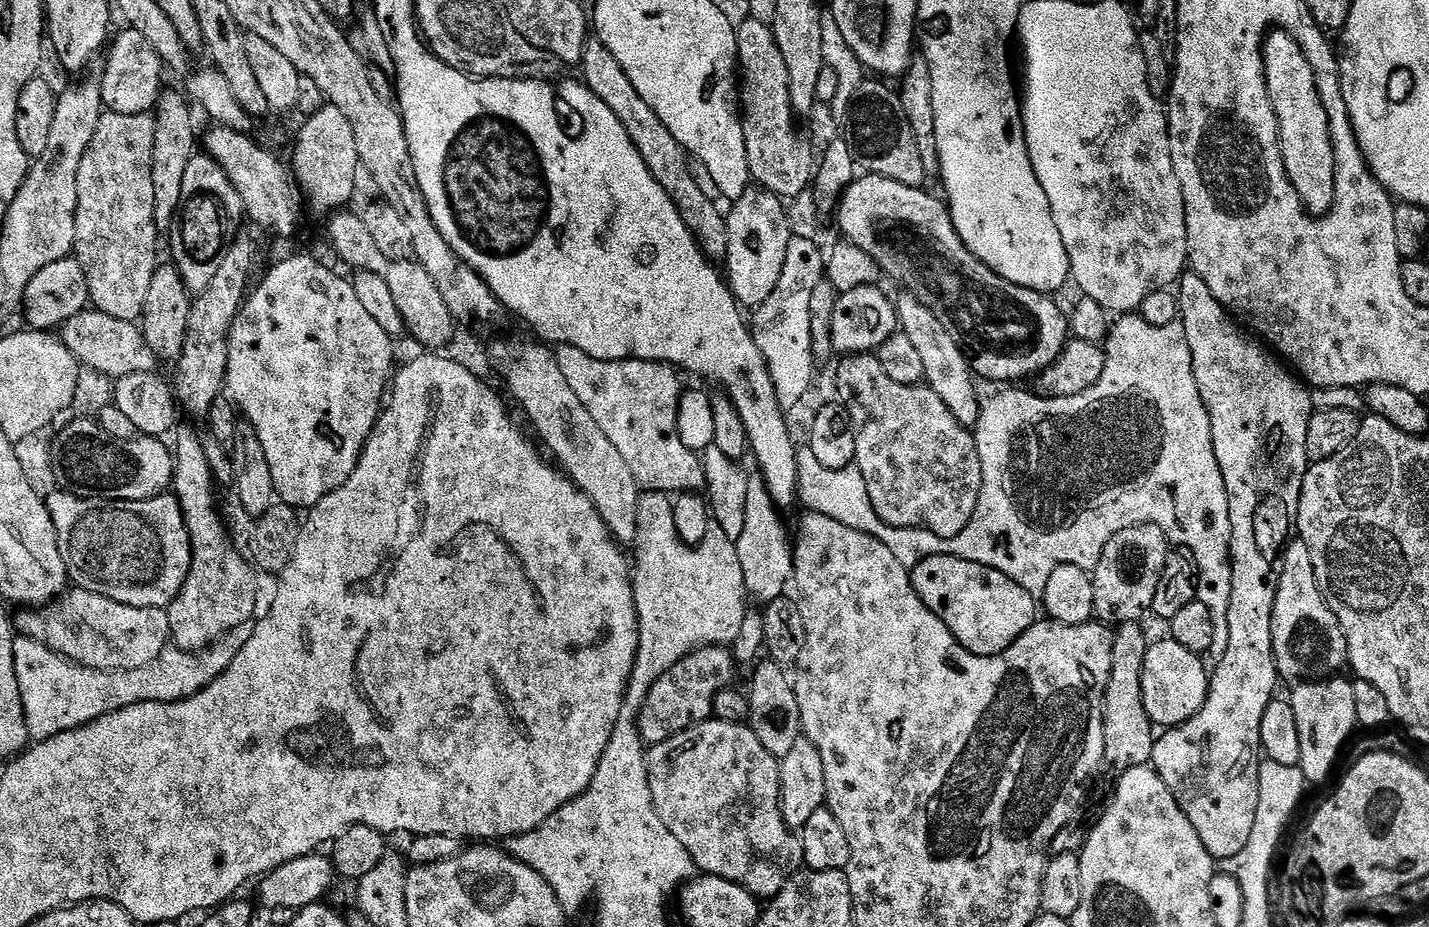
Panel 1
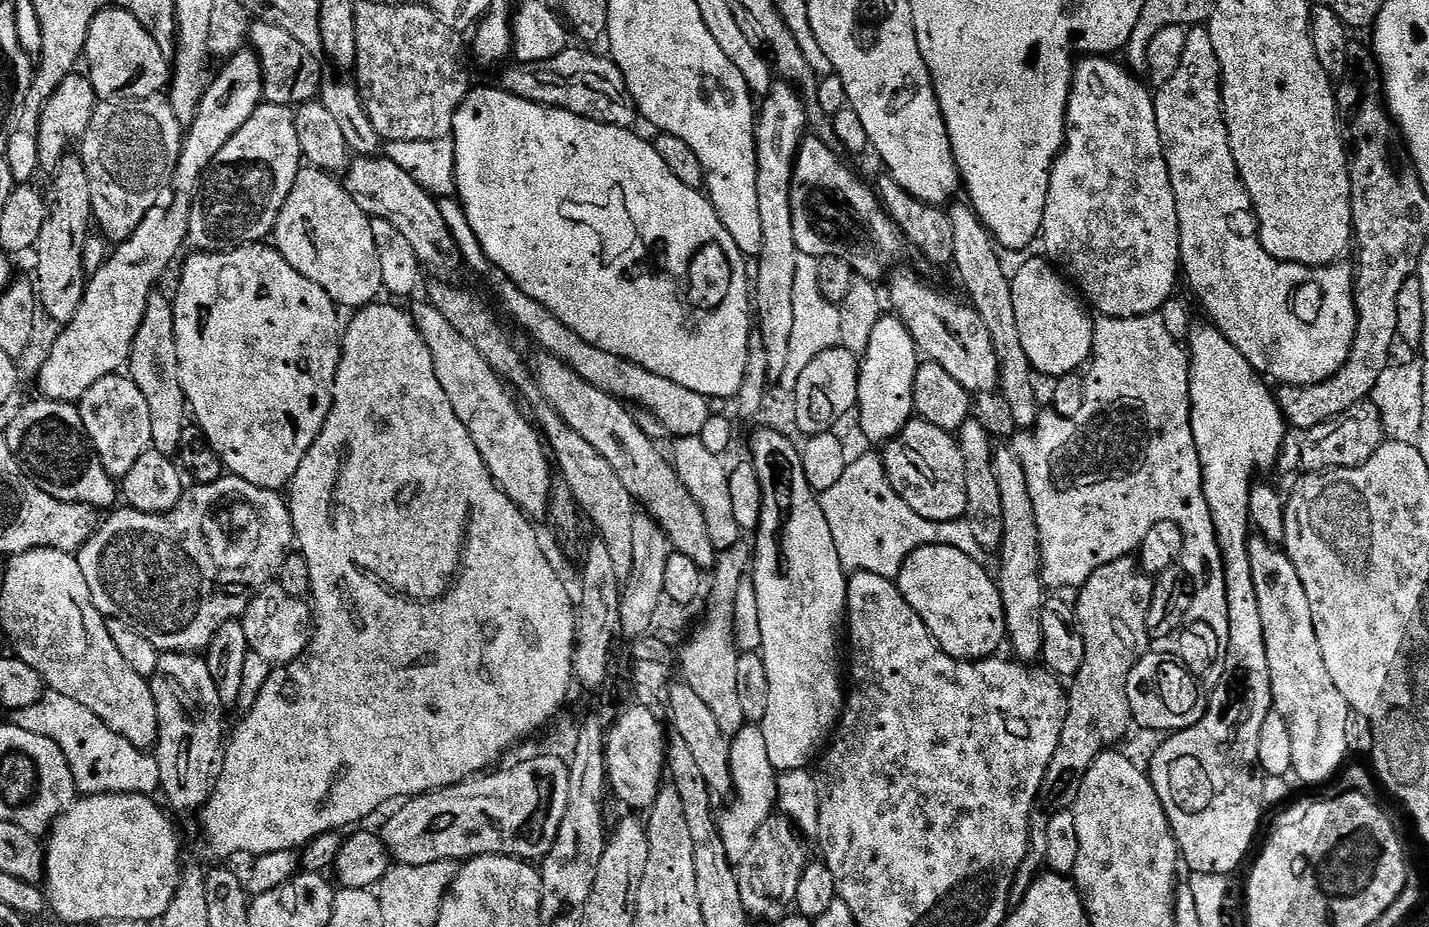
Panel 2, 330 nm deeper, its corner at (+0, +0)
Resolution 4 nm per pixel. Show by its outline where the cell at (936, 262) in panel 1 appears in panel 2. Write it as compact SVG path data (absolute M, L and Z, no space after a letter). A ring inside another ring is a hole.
M808 134L796 153L790 190L796 251L817 258L842 258L842 262L849 264L857 277L873 282L883 281L893 267L892 259L906 248L906 241L885 212L877 193L873 189L871 192L832 151L817 136Z

